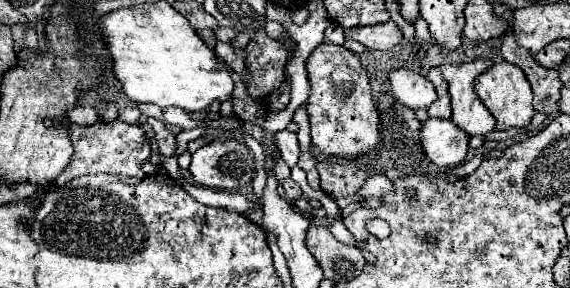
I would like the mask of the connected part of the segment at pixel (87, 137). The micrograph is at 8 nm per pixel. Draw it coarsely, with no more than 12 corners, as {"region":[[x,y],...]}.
{"region":[[120,120],[68,128],[74,154],[50,182],[84,174],[144,178],[144,130]]}

